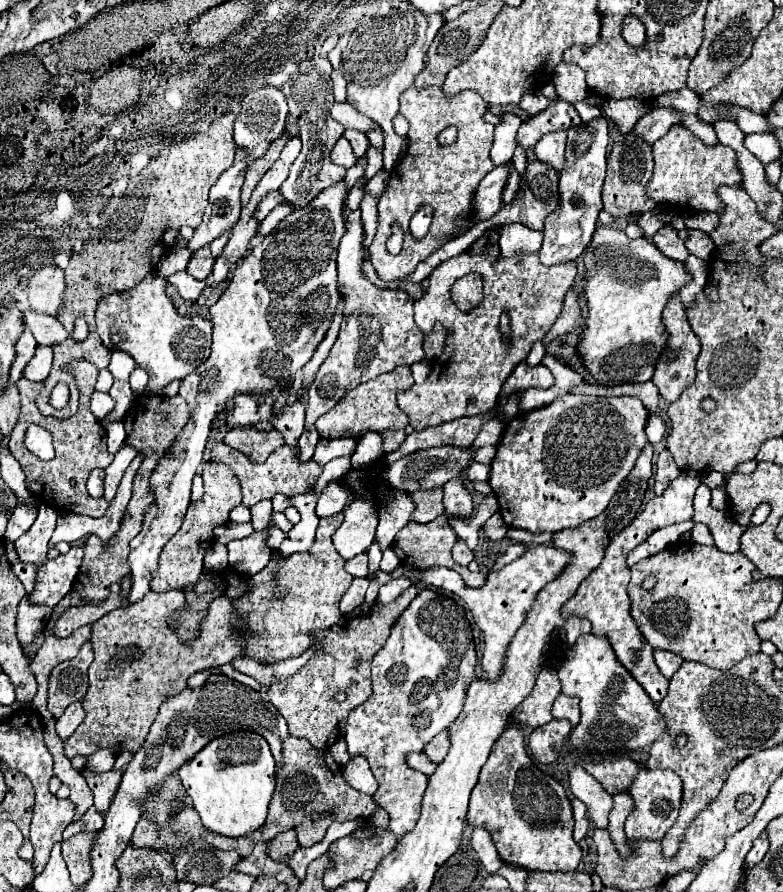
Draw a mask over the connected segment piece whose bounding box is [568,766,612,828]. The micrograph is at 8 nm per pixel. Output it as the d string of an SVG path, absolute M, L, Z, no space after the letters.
M574 766L572 770L568 770L568 778L570 778L570 782L568 782L570 792L586 804L590 820L598 828L606 828L608 812L612 810L612 796L608 792L604 792L604 788L600 784L596 784L596 780L592 776L588 776L588 772L584 772L582 766Z

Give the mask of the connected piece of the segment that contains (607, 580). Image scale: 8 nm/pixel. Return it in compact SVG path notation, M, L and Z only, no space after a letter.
M682 472L676 480L672 480L668 484L668 488L664 490L664 496L654 496L650 502L646 502L644 512L640 512L622 532L618 532L612 538L610 546L606 548L602 564L590 574L590 578L586 578L580 584L576 596L572 600L568 600L564 606L564 618L584 616L592 622L594 634L608 636L608 640L612 642L612 648L616 652L616 658L642 684L642 688L646 690L646 694L652 698L654 704L664 700L664 696L668 692L668 680L658 670L654 656L652 656L654 650L644 640L644 636L640 636L640 630L636 628L636 622L630 616L630 598L626 594L626 586L630 582L630 570L626 566L626 556L630 550L634 550L638 544L642 544L646 540L646 536L650 536L654 530L676 524L676 522L692 520L692 514L694 514L692 500L694 500L694 492L698 486L700 486L700 476L696 472Z

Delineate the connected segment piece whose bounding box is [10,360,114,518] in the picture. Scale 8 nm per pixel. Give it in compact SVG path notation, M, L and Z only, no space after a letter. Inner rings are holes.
M78 360L76 364L72 364L72 374L76 376L76 384L78 384L78 390L80 390L80 408L78 408L78 414L74 414L72 418L66 418L66 420L46 418L46 416L42 416L38 412L36 396L42 390L42 382L30 382L26 378L18 380L22 408L20 408L20 416L18 416L16 428L12 430L10 452L20 462L20 466L24 468L24 474L26 474L26 480L28 480L28 488L36 496L36 500L40 500L42 504L48 504L48 506L52 506L56 510L64 508L64 510L74 512L74 514L100 518L100 516L104 516L104 512L108 508L108 502L104 498L92 498L86 492L86 478L88 478L88 474L94 468L110 466L114 456L106 448L106 440L104 440L106 438L106 430L104 430L104 426L90 412L90 396L94 392L94 384L96 384L96 378L98 378L98 368L94 364L90 364L90 362L86 362L86 360ZM30 424L40 424L42 428L46 428L52 434L54 450L56 450L56 458L52 462L42 462L42 460L38 460L36 456L32 456L24 448L22 438L24 438L26 428ZM70 480L76 480L76 486L70 486Z

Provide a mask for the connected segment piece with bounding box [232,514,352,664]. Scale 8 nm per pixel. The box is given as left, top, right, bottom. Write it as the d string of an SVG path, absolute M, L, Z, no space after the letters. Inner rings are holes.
M342 514L322 518L316 530L316 540L306 552L292 554L280 562L268 562L262 572L252 576L250 590L242 598L232 600L236 610L244 616L244 624L256 632L248 636L244 656L264 664L276 664L300 656L310 648L310 630L326 630L342 618L338 604L352 582L352 576L344 570L342 556L332 544L332 534L340 528L342 520ZM272 572L276 574L272 576ZM284 588L288 588L288 594L278 600L276 594Z

